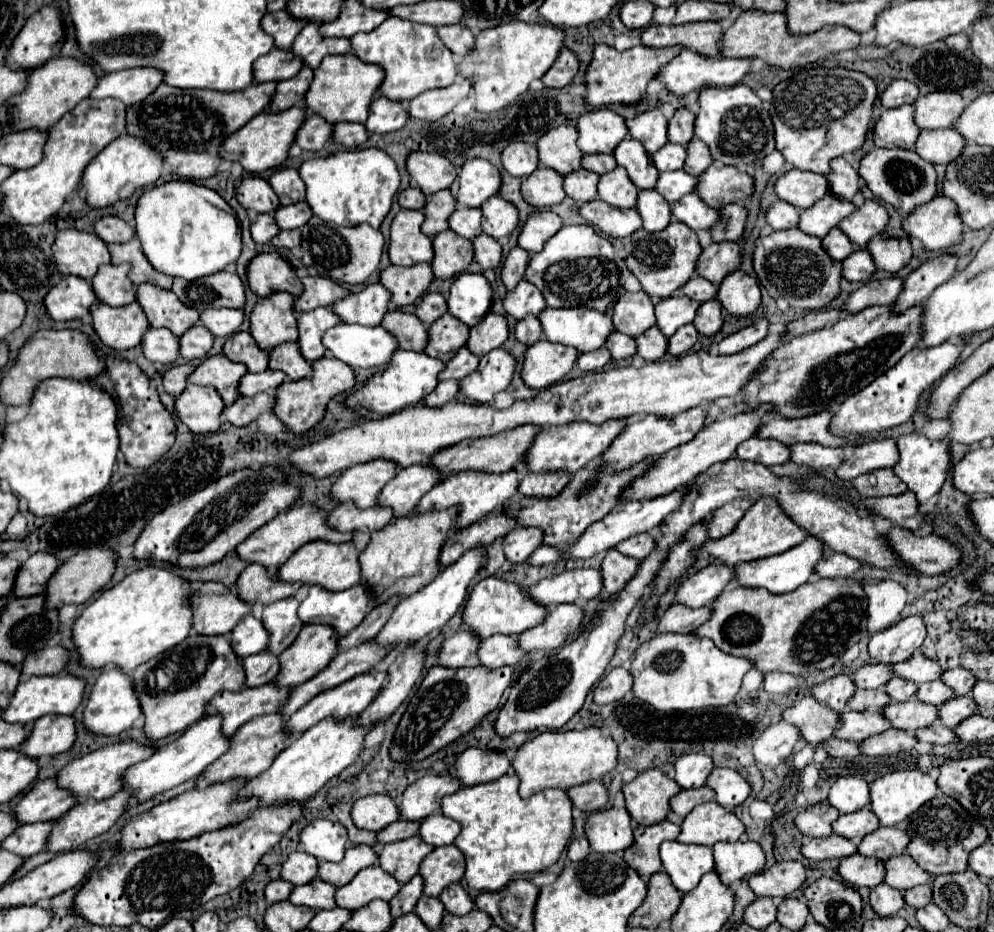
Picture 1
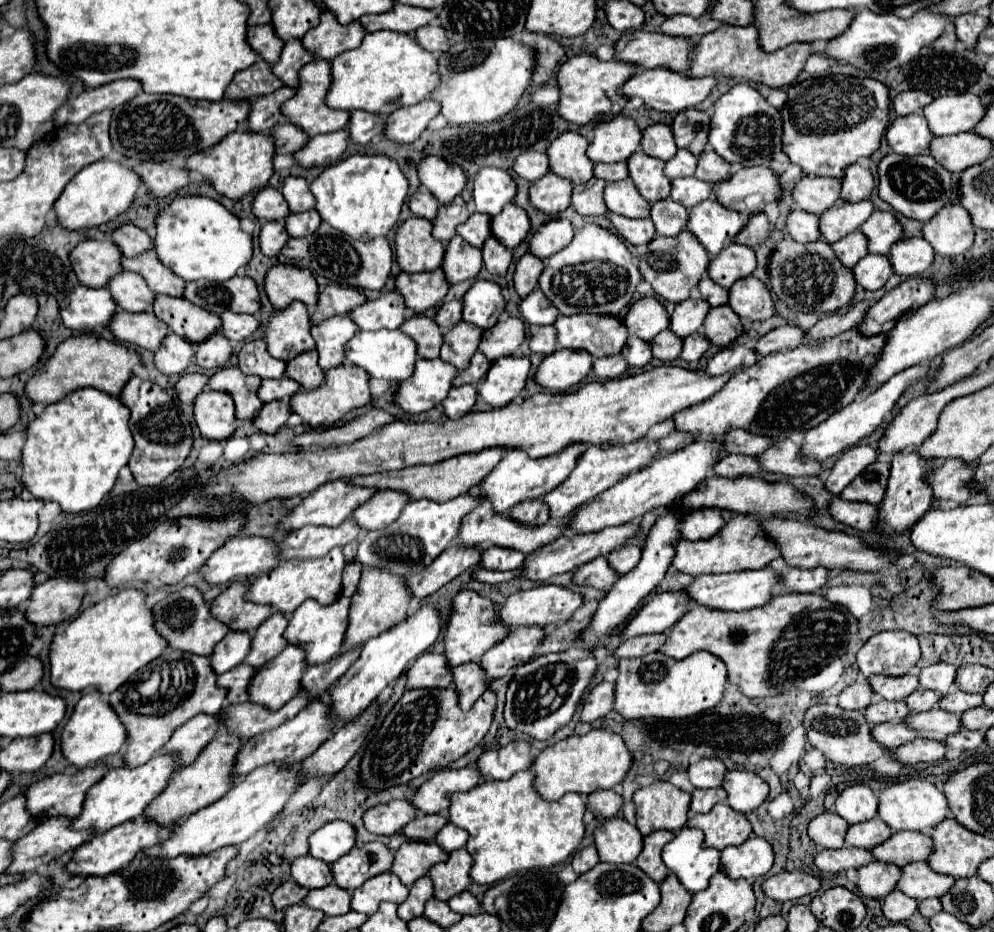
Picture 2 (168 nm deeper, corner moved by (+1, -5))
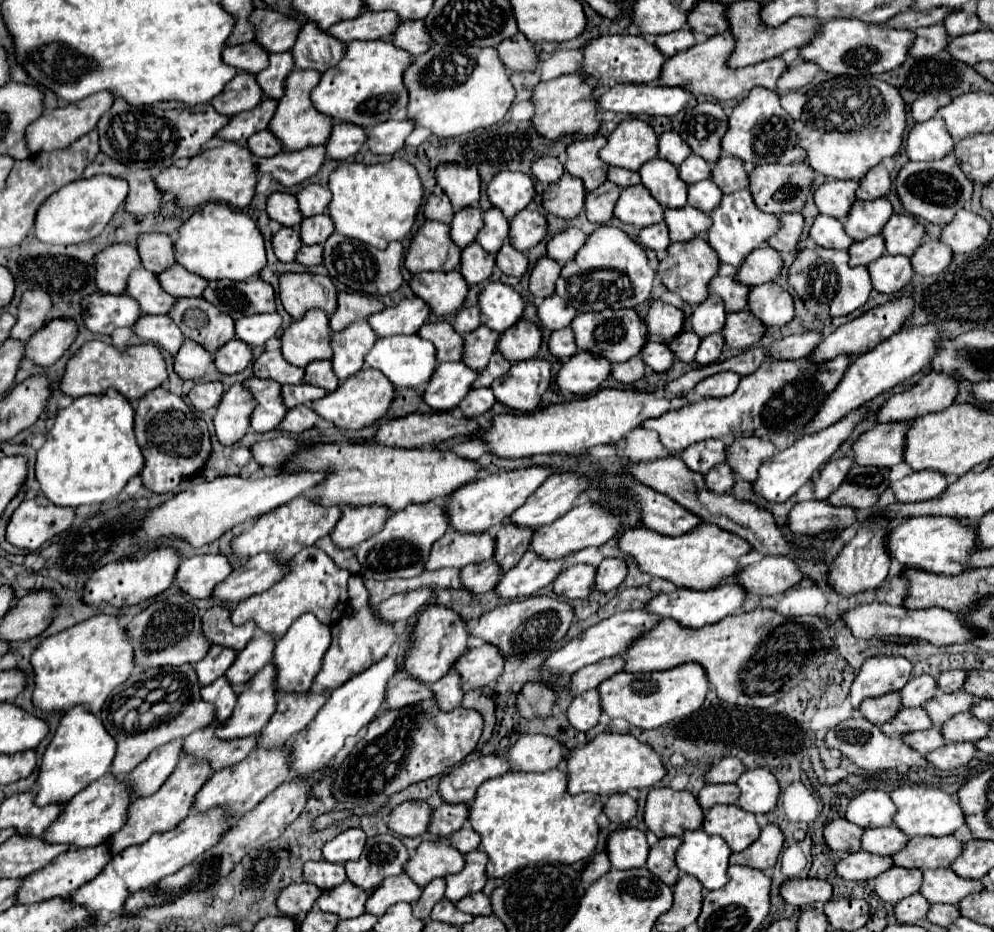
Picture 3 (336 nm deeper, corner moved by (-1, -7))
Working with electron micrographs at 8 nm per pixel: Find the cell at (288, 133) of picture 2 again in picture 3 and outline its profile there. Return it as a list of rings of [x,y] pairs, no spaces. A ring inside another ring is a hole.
[[[270,129],[258,131],[248,139],[248,147],[254,157],[272,157],[282,151],[282,143],[278,143],[276,135]]]

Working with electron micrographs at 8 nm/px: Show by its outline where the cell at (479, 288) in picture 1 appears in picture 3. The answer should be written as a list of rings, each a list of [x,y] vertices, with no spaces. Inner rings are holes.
[[[488,283],[478,297],[482,325],[492,331],[506,331],[524,313],[524,301],[520,293],[504,283]]]

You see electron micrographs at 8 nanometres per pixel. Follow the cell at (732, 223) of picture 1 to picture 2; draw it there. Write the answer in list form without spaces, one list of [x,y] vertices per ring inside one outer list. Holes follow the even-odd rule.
[[[758,213],[746,223],[742,233],[738,233],[736,243],[748,245],[748,247],[762,245],[764,241],[770,241],[770,231],[772,231],[772,225],[768,221],[768,215],[766,213]]]

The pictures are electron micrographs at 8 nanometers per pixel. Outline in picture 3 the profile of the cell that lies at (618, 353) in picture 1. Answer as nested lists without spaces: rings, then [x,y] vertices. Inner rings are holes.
[[[648,341],[642,351],[640,351],[640,359],[654,369],[656,373],[662,373],[666,369],[670,369],[670,365],[674,363],[674,355],[672,351],[668,351],[668,347],[664,343],[652,343]]]

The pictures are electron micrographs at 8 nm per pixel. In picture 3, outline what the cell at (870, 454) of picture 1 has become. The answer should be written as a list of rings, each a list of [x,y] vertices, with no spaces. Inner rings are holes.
[[[842,457],[842,459],[832,459],[826,463],[826,467],[820,471],[820,479],[814,485],[814,497],[816,499],[828,499],[846,479],[850,467],[854,465],[852,457]]]

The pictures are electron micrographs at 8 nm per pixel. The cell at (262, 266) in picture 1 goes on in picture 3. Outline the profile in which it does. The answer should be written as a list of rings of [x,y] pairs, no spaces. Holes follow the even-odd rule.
[[[282,273],[280,283],[280,301],[286,313],[292,319],[302,319],[308,309],[322,309],[328,315],[336,307],[336,287],[324,275],[314,273]]]

